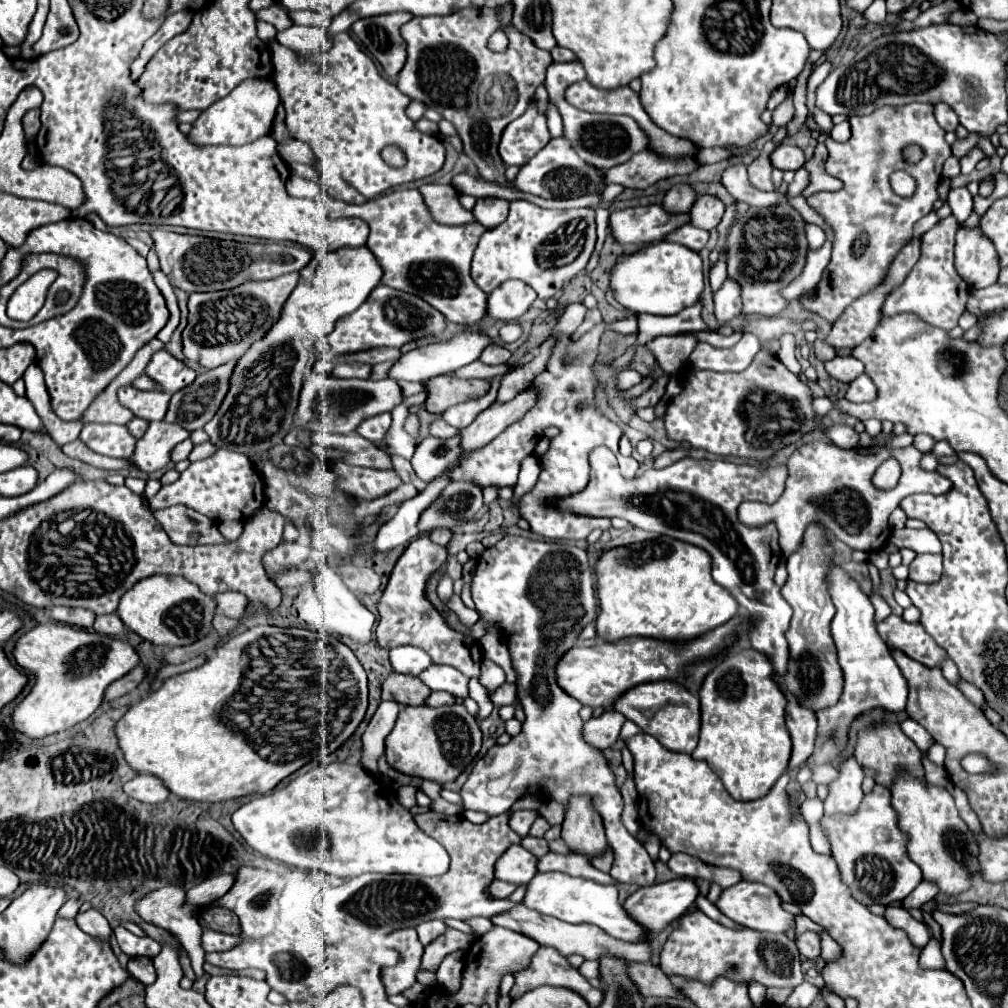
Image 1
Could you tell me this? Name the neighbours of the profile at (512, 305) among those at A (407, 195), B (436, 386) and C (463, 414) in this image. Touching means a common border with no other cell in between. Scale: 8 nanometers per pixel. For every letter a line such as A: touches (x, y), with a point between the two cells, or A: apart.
A: touches (487, 303)
B: apart
C: apart

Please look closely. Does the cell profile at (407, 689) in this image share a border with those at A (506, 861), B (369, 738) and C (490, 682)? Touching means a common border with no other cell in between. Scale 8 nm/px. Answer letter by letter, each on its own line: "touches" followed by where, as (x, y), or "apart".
A: apart
B: touches (392, 700)
C: apart

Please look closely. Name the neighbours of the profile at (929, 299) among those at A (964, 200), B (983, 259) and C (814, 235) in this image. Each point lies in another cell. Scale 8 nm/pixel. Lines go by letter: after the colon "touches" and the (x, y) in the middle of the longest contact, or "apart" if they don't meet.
A: touches (956, 220)
B: touches (954, 261)
C: apart

